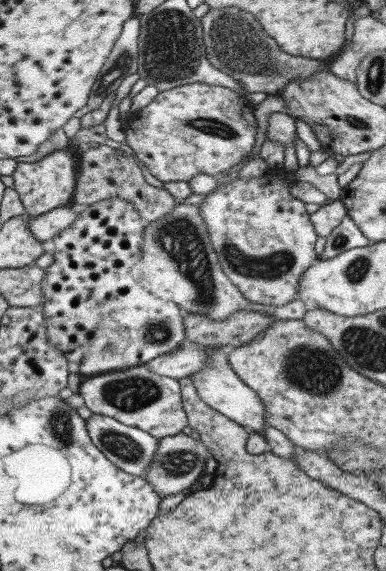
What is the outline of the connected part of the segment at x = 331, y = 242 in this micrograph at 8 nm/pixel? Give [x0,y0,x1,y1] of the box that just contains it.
[322,215,370,258]

